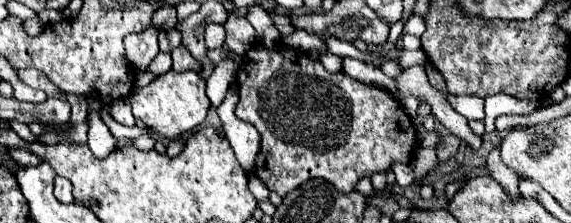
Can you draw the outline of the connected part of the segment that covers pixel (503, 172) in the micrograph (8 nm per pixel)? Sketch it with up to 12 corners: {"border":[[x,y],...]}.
{"border":[[499,145],[489,153],[489,175],[511,195],[519,195],[517,175],[499,157]]}

